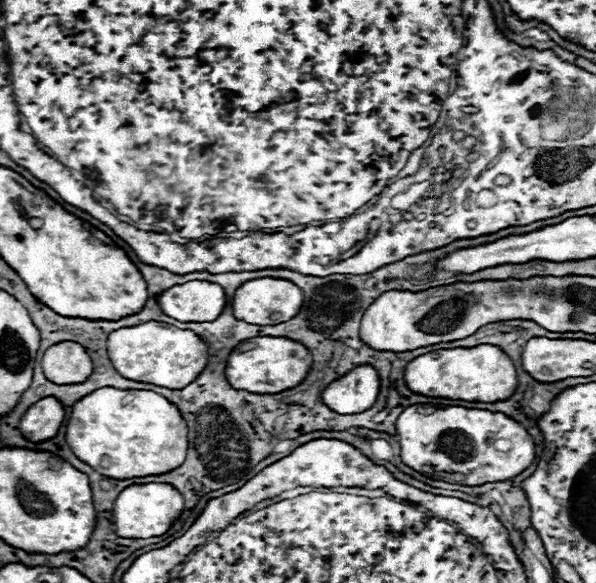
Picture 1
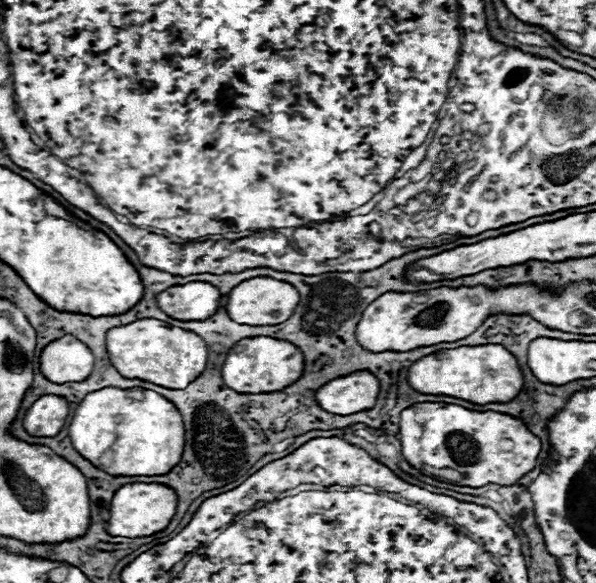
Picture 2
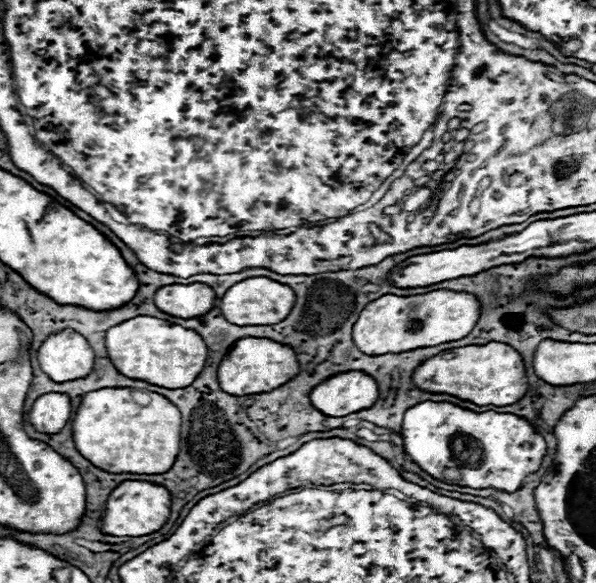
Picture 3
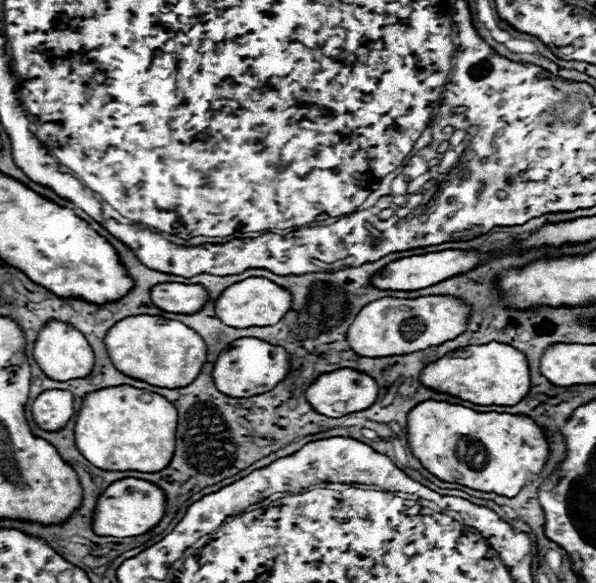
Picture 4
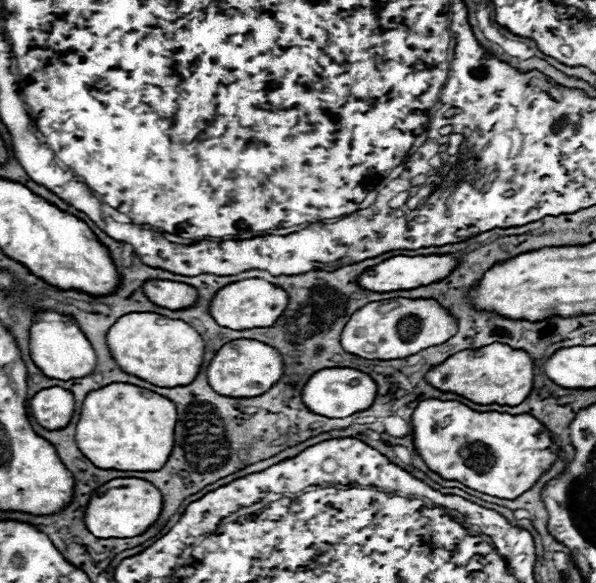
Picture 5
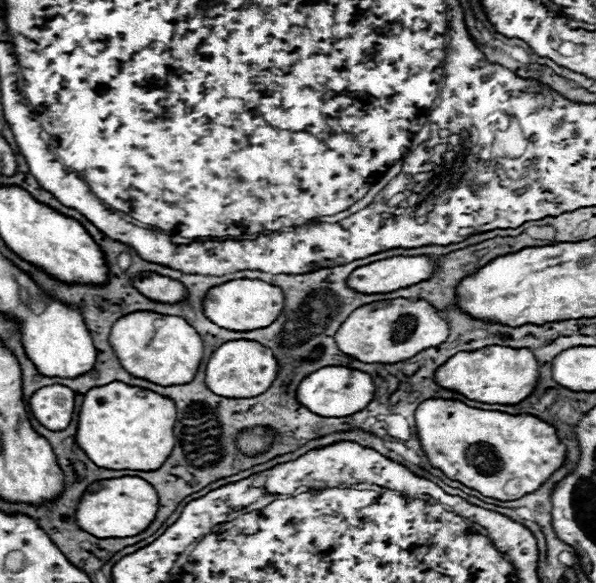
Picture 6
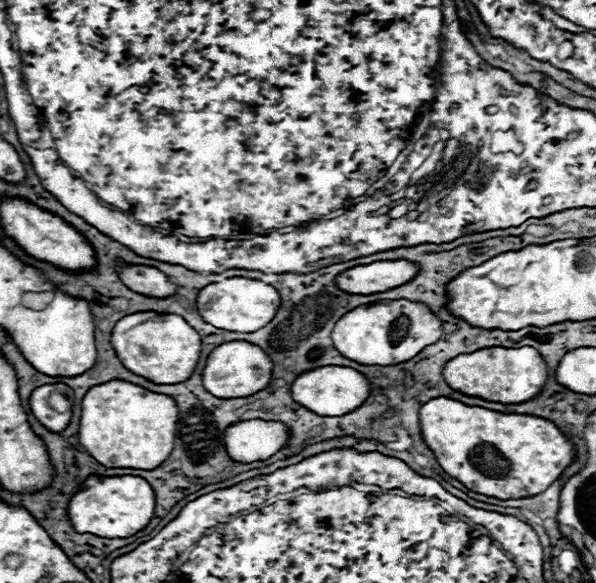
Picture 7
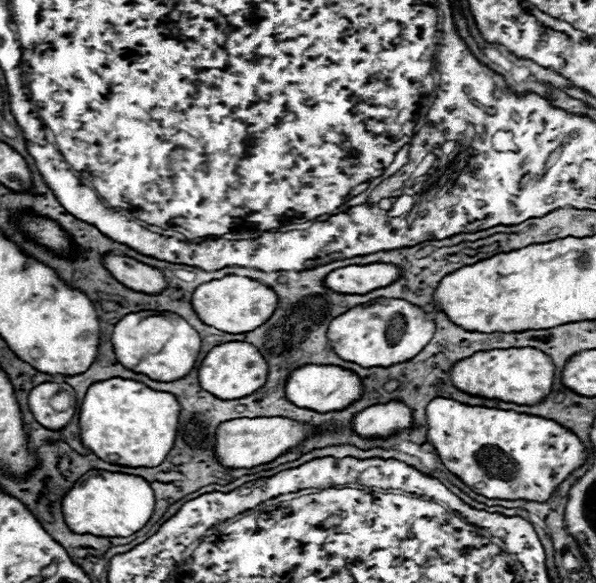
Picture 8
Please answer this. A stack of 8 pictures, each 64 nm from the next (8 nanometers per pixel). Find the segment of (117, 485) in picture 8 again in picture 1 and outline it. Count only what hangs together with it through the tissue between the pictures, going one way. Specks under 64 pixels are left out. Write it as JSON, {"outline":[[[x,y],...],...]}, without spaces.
{"outline":[[[140,484],[130,486],[118,494],[114,502],[114,526],[116,534],[122,538],[152,538],[162,536],[170,530],[170,526],[180,520],[184,510],[184,496],[170,484]]]}

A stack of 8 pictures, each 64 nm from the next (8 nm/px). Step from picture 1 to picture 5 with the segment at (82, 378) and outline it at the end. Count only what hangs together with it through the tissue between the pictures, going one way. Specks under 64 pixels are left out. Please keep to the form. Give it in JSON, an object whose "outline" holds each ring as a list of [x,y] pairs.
{"outline":[[[44,312],[38,316],[38,324],[30,330],[30,356],[44,376],[58,380],[72,380],[88,376],[96,366],[96,354],[84,332],[70,316],[60,316],[56,312]]]}

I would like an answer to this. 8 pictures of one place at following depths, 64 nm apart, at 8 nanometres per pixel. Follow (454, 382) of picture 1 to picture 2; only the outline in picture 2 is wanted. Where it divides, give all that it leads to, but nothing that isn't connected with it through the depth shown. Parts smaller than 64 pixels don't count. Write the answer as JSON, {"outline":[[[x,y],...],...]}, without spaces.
{"outline":[[[500,344],[462,346],[454,350],[440,350],[416,360],[408,368],[408,384],[422,394],[442,394],[462,398],[472,404],[510,402],[522,390],[522,372],[516,358]]]}

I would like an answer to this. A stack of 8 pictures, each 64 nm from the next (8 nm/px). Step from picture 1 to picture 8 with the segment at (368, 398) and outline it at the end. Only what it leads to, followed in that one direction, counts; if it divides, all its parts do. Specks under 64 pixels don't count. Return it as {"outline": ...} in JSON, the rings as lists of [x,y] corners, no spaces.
{"outline":[[[308,364],[306,368],[296,368],[286,382],[286,398],[300,408],[310,408],[314,412],[338,412],[356,402],[364,392],[362,380],[346,368],[340,366],[316,366]]]}

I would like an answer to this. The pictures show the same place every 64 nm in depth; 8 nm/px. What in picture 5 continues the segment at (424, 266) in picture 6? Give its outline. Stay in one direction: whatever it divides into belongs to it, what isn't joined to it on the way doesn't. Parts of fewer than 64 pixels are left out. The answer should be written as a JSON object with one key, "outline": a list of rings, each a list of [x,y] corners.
{"outline":[[[430,254],[430,256],[394,256],[374,268],[368,268],[358,284],[362,288],[370,288],[372,292],[392,292],[392,290],[414,290],[420,286],[428,286],[446,278],[458,266],[458,258],[454,254]]]}

